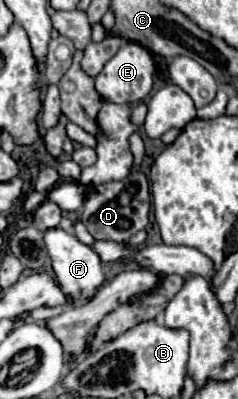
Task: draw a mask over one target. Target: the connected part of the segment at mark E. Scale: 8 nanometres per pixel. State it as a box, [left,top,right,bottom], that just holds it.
[94,42,156,104]

